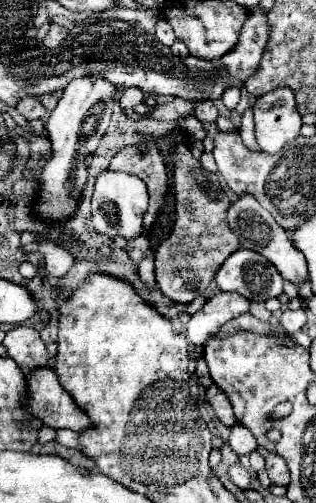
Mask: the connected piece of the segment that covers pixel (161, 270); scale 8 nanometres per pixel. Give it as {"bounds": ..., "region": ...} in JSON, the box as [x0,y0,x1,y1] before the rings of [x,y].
{"bounds":[155,143,239,303],"region":[[[175,143],[173,149],[177,217],[169,239],[165,239],[155,251],[155,279],[165,297],[175,303],[191,303],[193,297],[209,287],[223,261],[239,247],[239,241],[227,227],[225,213],[231,203],[225,197],[217,175],[207,171],[199,159],[191,155],[185,143]]]}

